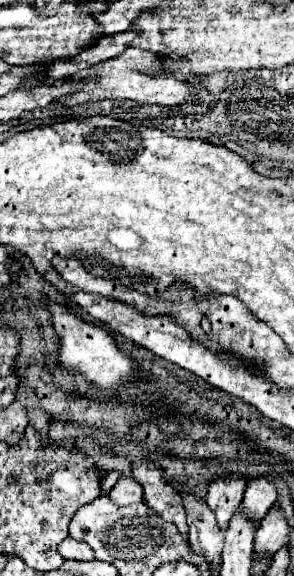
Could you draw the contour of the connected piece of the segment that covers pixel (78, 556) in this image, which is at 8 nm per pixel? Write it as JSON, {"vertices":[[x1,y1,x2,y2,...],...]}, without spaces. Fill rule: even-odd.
{"vertices":[[67,536,67,538,59,544,59,554,61,554,65,560,95,560,93,550,89,548,89,544,71,540,71,536]]}

